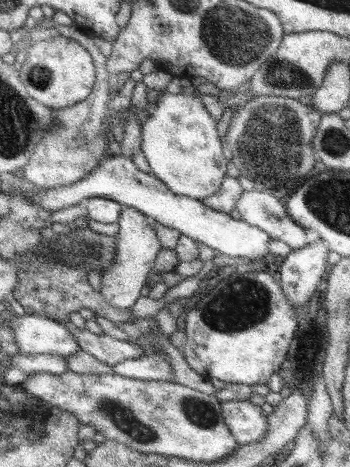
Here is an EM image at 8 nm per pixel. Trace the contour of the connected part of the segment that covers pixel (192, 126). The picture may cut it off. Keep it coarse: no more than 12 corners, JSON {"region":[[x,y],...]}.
{"region":[[161,93],[141,126],[174,194],[218,192],[228,160],[196,95]]}

